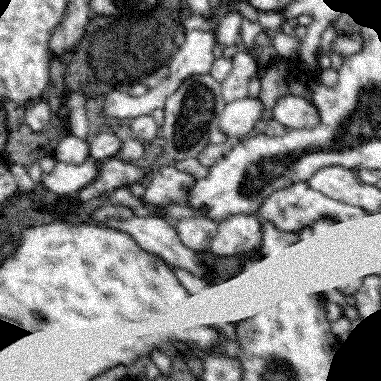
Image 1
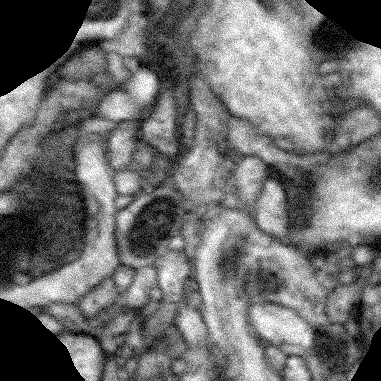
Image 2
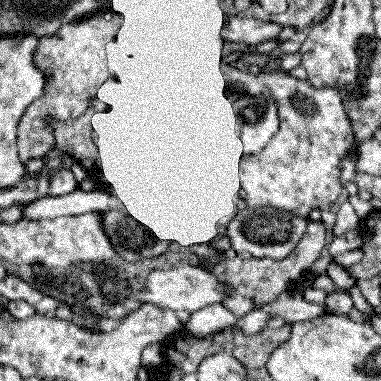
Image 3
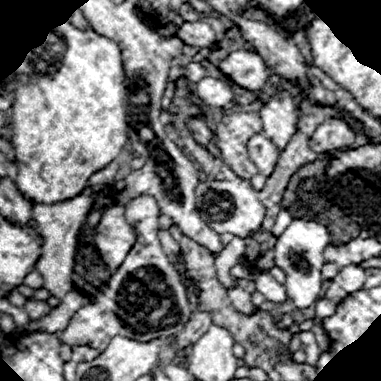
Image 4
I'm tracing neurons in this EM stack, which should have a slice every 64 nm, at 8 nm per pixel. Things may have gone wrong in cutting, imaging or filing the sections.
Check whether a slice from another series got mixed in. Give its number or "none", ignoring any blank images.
3

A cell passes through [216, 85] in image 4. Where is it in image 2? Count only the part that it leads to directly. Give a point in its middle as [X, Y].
[118, 106]

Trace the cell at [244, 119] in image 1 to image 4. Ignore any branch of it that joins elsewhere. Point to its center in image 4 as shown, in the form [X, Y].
[240, 299]

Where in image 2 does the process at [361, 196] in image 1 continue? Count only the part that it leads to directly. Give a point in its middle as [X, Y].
[328, 350]

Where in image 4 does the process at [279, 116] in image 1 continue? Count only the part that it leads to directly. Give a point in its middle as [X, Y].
[209, 359]

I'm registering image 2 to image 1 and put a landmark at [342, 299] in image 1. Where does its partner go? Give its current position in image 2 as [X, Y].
[334, 272]

